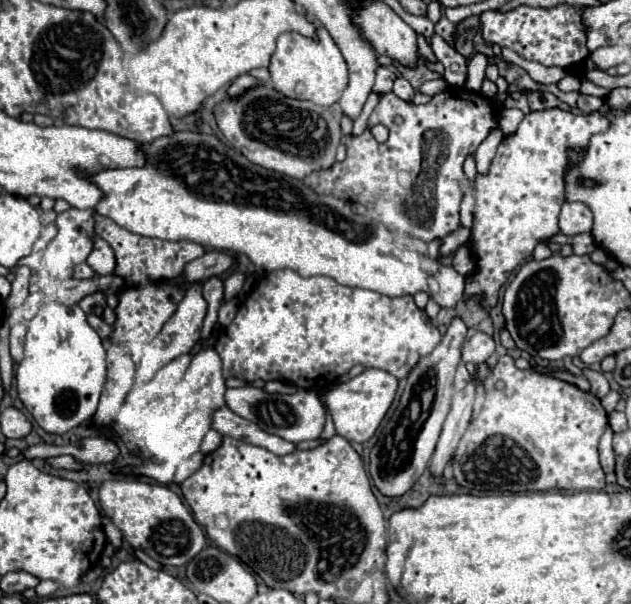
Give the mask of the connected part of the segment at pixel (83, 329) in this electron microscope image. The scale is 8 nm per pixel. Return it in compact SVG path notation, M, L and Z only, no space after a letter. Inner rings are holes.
M49 300L42 302L36 316L24 320L28 332L24 336L24 360L16 368L16 388L22 404L34 416L34 420L50 434L64 434L92 418L98 406L100 392L106 382L106 350L96 330L88 324L84 310L64 304L50 304Z

